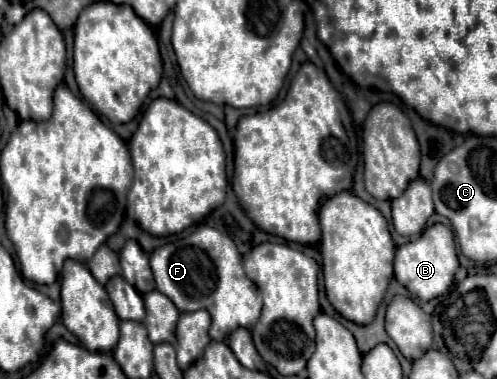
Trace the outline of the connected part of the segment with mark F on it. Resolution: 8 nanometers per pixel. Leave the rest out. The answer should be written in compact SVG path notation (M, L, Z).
M198 226L186 238L160 246L150 256L150 268L154 272L156 288L166 294L180 312L208 310L212 316L210 338L226 340L236 328L252 330L260 318L262 298L254 282L244 274L242 256L228 234Z

